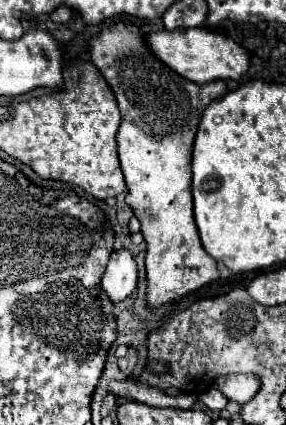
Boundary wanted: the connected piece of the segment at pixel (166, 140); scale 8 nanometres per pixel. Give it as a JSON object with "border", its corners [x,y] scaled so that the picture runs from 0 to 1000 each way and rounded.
{"border":[[[399,54],[392,64],[350,73],[343,82],[315,87],[308,96],[308,129],[315,144],[350,162],[378,200],[392,205],[420,266],[427,289],[406,318],[413,332],[413,365],[427,407],[448,435],[441,478],[462,487],[469,506],[497,525],[497,553],[510,567],[510,642],[517,642],[517,713],[552,722],[594,708],[615,708],[643,699],[664,685],[699,680],[706,671],[755,661],[769,652],[755,614],[706,586],[692,539],[678,525],[671,501],[671,402],[664,402],[664,365],[671,365],[671,336],[685,318],[692,285],[706,275],[713,252],[783,224],[790,191],[748,191],[748,195],[671,195],[643,181],[629,181],[615,167],[580,158],[545,129],[531,129],[510,82],[490,64],[448,59],[448,54]]]}

